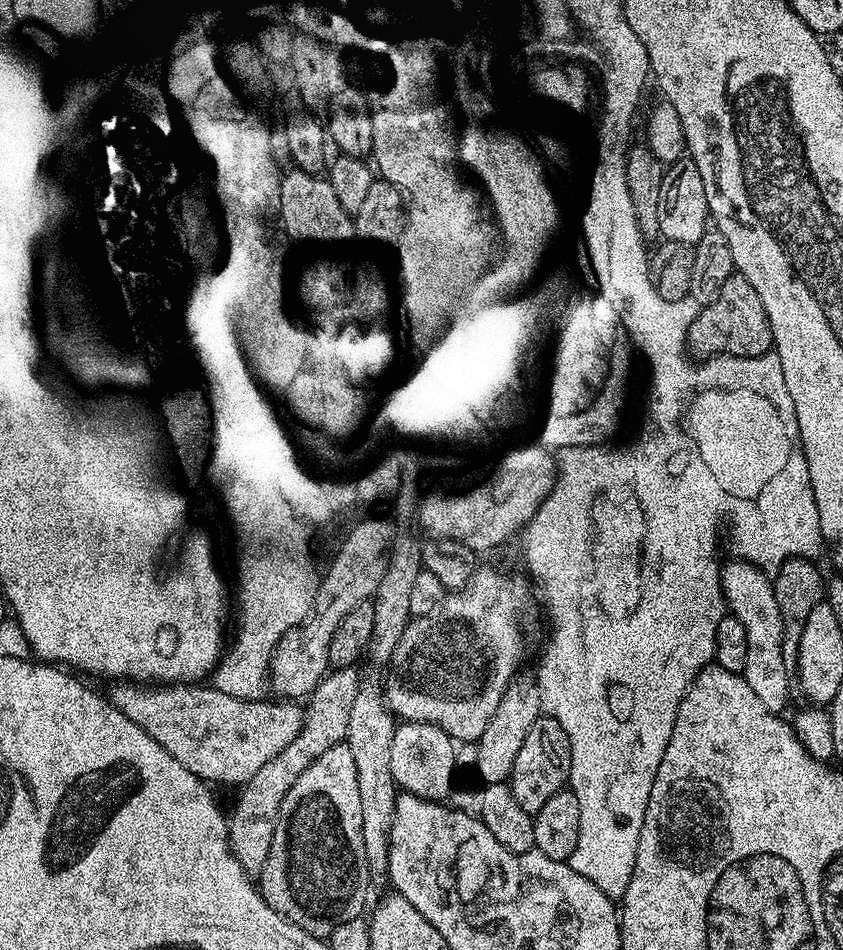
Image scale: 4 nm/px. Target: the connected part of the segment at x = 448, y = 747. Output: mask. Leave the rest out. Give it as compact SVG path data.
M401 723L394 734L394 746L390 750L390 770L394 774L397 785L403 791L412 792L424 800L443 801L445 799L443 796L447 797L453 791L454 777L458 772L457 749L452 746L454 746L453 738L432 724Z

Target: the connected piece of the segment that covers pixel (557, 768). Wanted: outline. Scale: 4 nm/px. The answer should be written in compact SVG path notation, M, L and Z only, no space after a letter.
M541 715L526 737L510 777L510 787L514 798L518 798L518 806L533 814L540 812L546 802L554 798L554 794L565 791L571 765L572 751L566 730L562 730L562 726L553 716Z

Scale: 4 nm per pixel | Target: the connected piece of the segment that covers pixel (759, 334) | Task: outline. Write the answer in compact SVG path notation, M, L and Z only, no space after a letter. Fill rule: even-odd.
M748 286L745 287L745 292L740 288L736 288L725 300L720 299L713 299L711 301L713 304L709 308L708 305L703 307L700 311L700 316L693 324L693 329L690 333L690 346L695 355L697 352L700 356L696 356L700 358L713 358L721 354L725 356L757 357L764 355L764 353L771 353L774 348L772 323L759 293L751 286Z

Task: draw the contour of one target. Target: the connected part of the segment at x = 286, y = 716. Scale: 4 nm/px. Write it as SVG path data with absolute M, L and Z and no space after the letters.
M116 682L111 685L112 697L110 703L130 722L134 722L140 728L144 729L170 758L182 762L190 774L194 774L200 780L209 785L216 784L236 784L242 786L270 758L282 754L286 746L290 746L304 726L305 713L296 709L297 705L292 702L276 702L280 704L267 704L267 699L259 700L239 700L238 697L232 697L230 694L222 693L215 686L200 688L204 686L189 686L187 683L180 682L175 686L137 686L132 682Z

